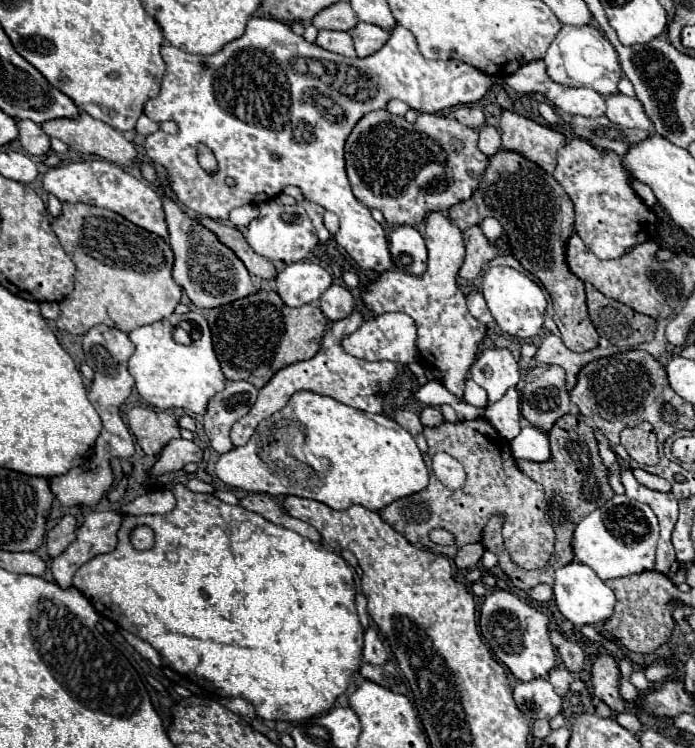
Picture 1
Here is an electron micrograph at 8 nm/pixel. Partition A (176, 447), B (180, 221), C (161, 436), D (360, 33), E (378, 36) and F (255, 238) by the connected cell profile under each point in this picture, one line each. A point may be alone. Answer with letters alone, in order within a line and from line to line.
A
B
C
D E
F

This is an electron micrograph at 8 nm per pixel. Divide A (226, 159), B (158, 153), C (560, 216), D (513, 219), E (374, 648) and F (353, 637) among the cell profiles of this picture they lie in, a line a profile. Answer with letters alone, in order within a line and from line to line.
A B
C D
E
F

